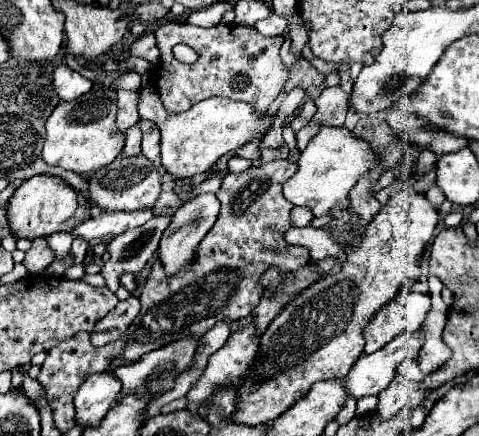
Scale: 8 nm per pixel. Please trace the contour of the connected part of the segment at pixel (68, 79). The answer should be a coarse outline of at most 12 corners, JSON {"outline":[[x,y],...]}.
{"outline":[[69,65],[53,69],[61,101],[73,101],[91,89],[91,81]]}

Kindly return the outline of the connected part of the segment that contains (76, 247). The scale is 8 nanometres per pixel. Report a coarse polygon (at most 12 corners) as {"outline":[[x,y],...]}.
{"outline":[[75,239],[71,245],[73,265],[81,265],[89,243]]}

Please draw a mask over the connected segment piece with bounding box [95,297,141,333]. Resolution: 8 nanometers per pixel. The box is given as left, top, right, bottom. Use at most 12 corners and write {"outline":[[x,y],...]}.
{"outline":[[137,297],[119,301],[95,331],[117,329],[125,333],[137,317],[141,303]]}

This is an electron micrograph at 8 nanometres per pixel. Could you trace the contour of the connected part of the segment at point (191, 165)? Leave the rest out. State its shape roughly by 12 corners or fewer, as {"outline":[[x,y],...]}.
{"outline":[[139,89],[139,117],[161,129],[161,167],[175,179],[265,135],[273,115],[209,97],[169,115]]}

